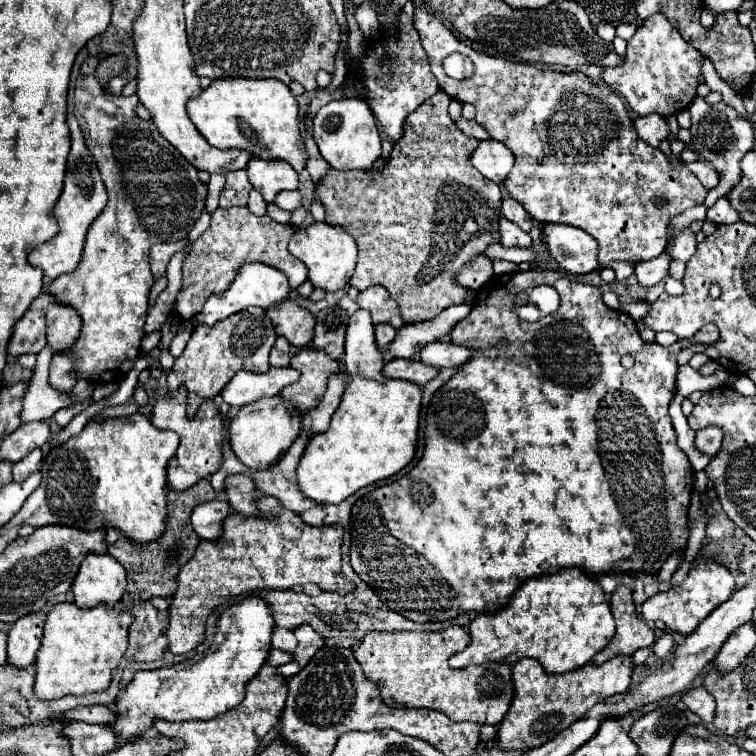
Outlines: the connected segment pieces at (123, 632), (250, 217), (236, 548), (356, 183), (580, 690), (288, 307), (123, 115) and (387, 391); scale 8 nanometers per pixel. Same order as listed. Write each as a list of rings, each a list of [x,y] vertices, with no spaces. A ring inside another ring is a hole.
[[[74,602],[54,604],[46,616],[42,646],[36,656],[36,696],[50,700],[66,694],[106,690],[112,680],[112,670],[126,652],[132,620],[132,614],[108,604],[98,604],[94,608],[80,608]]]
[[[234,206],[226,210],[218,208],[216,212],[212,212],[208,230],[186,252],[182,264],[182,288],[174,302],[174,314],[180,320],[192,320],[202,312],[204,302],[212,294],[222,294],[228,290],[244,262],[262,262],[266,266],[272,266],[284,272],[294,288],[300,286],[302,282],[306,282],[308,270],[286,248],[292,236],[294,230],[290,224],[274,222],[268,216],[256,216],[246,206]]]
[[[262,496],[258,508],[260,512],[270,512],[272,518],[248,518],[232,512],[224,520],[222,538],[202,540],[192,560],[180,568],[180,590],[170,602],[170,624],[166,630],[174,654],[186,654],[204,642],[206,620],[226,598],[262,590],[294,590],[308,582],[320,586],[324,592],[342,596],[354,592],[354,582],[342,576],[344,530],[340,524],[314,528],[272,496]],[[186,588],[190,588],[190,596],[182,596]]]
[[[444,90],[428,98],[412,116],[404,140],[398,140],[392,158],[384,170],[340,172],[328,170],[316,188],[316,196],[326,208],[326,222],[344,228],[358,244],[358,264],[350,278],[350,286],[360,292],[380,284],[398,302],[404,320],[422,322],[438,316],[444,308],[462,304],[466,290],[452,282],[456,268],[480,256],[490,244],[500,242],[500,204],[502,194],[498,184],[484,178],[472,164],[470,154],[476,150],[478,140],[466,136],[448,116],[452,96]]]
[[[616,656],[608,664],[594,666],[586,664],[566,674],[546,674],[544,668],[530,658],[522,658],[512,666],[514,698],[508,714],[498,726],[498,748],[508,750],[532,750],[548,742],[552,736],[566,730],[570,724],[580,720],[594,704],[608,696],[622,694],[630,686],[632,660],[628,656]]]
[[[286,300],[284,304],[266,310],[268,318],[274,324],[278,336],[284,336],[292,346],[306,348],[314,338],[314,316],[302,310],[294,300]]]
[[[90,74],[76,80],[74,98],[76,112],[80,120],[84,120],[88,150],[94,154],[108,190],[108,206],[88,230],[80,268],[68,276],[52,280],[46,292],[56,302],[72,306],[82,318],[82,334],[70,350],[76,378],[84,378],[94,384],[120,382],[138,360],[140,340],[144,336],[148,296],[154,284],[148,250],[156,242],[176,242],[188,236],[194,222],[204,210],[208,188],[198,180],[198,170],[192,168],[192,164],[188,164],[188,160],[184,160],[184,156],[180,156],[180,152],[176,152],[176,148],[172,148],[168,140],[162,138],[156,126],[152,126],[150,120],[140,120],[136,116],[134,108],[138,104],[138,96],[108,96],[104,94],[96,74]]]
[[[358,310],[348,320],[348,332],[345,336],[344,366],[348,372],[348,386],[344,390],[342,402],[332,416],[328,432],[314,436],[308,442],[308,448],[298,466],[298,484],[300,490],[322,504],[340,504],[354,492],[364,486],[376,484],[378,480],[386,480],[398,474],[404,466],[414,460],[416,444],[418,444],[418,422],[420,422],[420,406],[422,406],[422,388],[414,382],[392,380],[382,374],[386,358],[376,346],[374,338],[374,322],[368,310]]]

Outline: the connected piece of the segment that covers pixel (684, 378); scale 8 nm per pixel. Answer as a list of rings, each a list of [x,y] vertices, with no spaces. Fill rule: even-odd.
[[[686,366],[678,368],[678,376],[676,376],[676,392],[680,396],[690,396],[692,392],[700,390],[700,392],[708,392],[708,390],[716,390],[720,388],[726,380],[728,380],[728,372],[724,368],[720,368],[716,374],[712,376],[702,376],[698,370]]]

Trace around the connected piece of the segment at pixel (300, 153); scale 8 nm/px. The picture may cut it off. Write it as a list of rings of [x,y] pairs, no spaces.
[[[214,80],[198,98],[188,102],[188,116],[198,132],[218,150],[240,148],[262,160],[284,160],[298,174],[306,168],[308,152],[298,128],[298,102],[280,80]]]

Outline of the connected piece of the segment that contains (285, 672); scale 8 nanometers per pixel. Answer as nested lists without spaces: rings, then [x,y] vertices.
[[[308,624],[298,626],[294,630],[294,634],[298,638],[298,648],[292,654],[292,662],[278,668],[278,672],[286,678],[292,678],[294,674],[298,674],[312,660],[316,650],[320,650],[324,646],[324,638],[318,632],[314,632],[312,626],[308,626]]]

